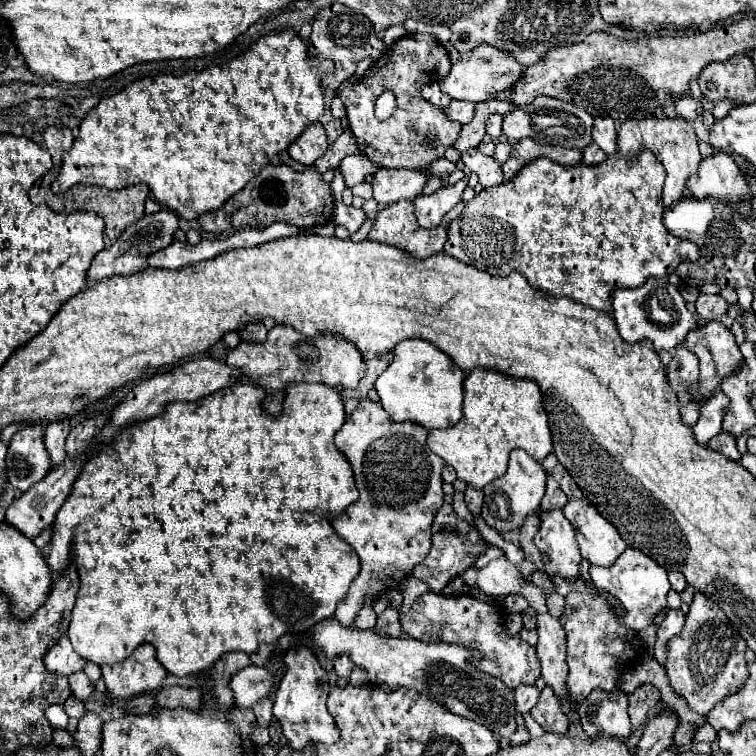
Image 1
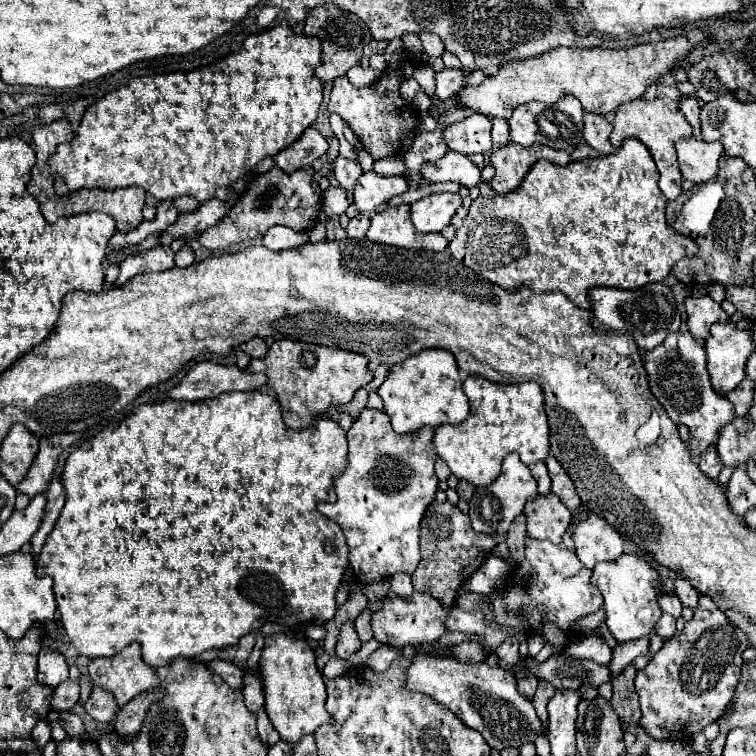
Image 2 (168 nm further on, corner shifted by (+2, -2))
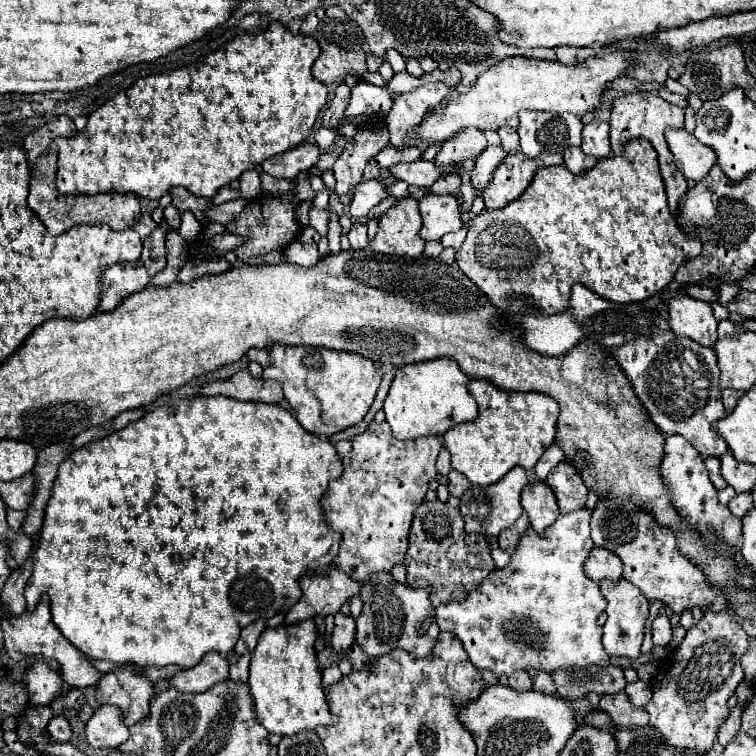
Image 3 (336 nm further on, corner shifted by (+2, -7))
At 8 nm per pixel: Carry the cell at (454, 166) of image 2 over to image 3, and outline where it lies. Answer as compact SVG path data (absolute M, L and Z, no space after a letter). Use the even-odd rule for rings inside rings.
M419 159L413 163L391 165L389 173L397 177L399 181L405 181L407 185L419 185L419 187L431 187L441 177L437 165L425 159Z

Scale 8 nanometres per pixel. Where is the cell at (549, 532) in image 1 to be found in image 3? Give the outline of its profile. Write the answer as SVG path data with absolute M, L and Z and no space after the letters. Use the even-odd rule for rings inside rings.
M529 481L529 485L521 493L521 505L527 511L531 525L537 533L555 523L555 519L559 517L559 505L555 501L555 495L543 481Z

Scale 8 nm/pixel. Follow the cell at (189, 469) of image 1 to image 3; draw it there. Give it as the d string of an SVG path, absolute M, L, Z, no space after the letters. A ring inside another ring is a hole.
M189 397L189 399L173 399L169 405L163 405L155 411L147 411L143 419L135 421L135 423L129 423L125 429L121 431L115 431L111 435L107 435L105 439L99 439L99 441L93 441L81 449L75 449L69 457L65 457L59 465L59 473L55 477L55 483L53 483L53 489L51 489L51 497L47 501L47 509L45 509L45 519L43 519L43 527L39 531L39 541L37 541L37 549L33 553L33 573L27 581L27 587L25 587L25 601L26 610L33 611L38 604L38 601L42 594L49 595L51 599L51 615L53 615L53 621L55 625L61 629L61 633L73 643L77 645L77 649L81 653L85 653L87 657L91 659L105 659L105 661L111 661L115 665L135 665L139 669L147 669L147 667L165 667L165 665L179 665L183 669L187 667L193 667L201 661L201 657L209 651L217 651L221 655L229 655L239 639L239 633L243 627L247 627L249 623L257 621L257 619L271 619L275 617L277 613L285 613L289 611L291 605L295 605L299 599L301 599L301 587L297 583L297 579L301 575L305 575L307 571L315 569L315 567L325 567L325 565L331 565L337 551L339 551L339 533L331 531L331 527L327 525L325 521L325 513L323 513L323 507L321 507L321 499L325 497L327 493L327 487L329 487L329 481L331 479L337 479L341 477L343 473L343 463L335 451L335 447L317 437L317 435L311 435L309 431L305 431L301 427L301 423L289 413L285 411L283 407L279 405L265 405L265 403L245 403L245 401L237 401L237 399L229 399L229 397Z

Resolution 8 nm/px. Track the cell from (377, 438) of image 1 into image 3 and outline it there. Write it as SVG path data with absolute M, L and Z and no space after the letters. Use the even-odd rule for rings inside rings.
M373 421L365 433L353 437L353 449L343 457L345 471L329 483L329 493L323 501L329 527L343 537L335 567L363 583L373 573L391 571L393 565L403 563L413 511L425 499L429 481L437 475L435 459L441 443L441 435L399 441L391 435L387 421Z

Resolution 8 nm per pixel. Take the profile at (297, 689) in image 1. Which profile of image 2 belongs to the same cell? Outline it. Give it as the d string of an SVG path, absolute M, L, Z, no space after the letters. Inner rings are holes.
M285 632L267 636L259 664L265 692L265 710L271 724L281 734L281 740L297 744L297 740L313 734L321 724L333 722L331 714L325 710L325 682L315 664L315 652L303 638Z

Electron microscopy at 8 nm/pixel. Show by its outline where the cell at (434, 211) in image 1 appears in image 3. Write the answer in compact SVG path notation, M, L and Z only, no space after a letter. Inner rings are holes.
M425 195L419 201L419 213L423 219L421 239L423 241L439 241L443 235L451 231L459 231L459 205L453 197L439 197L439 195Z

